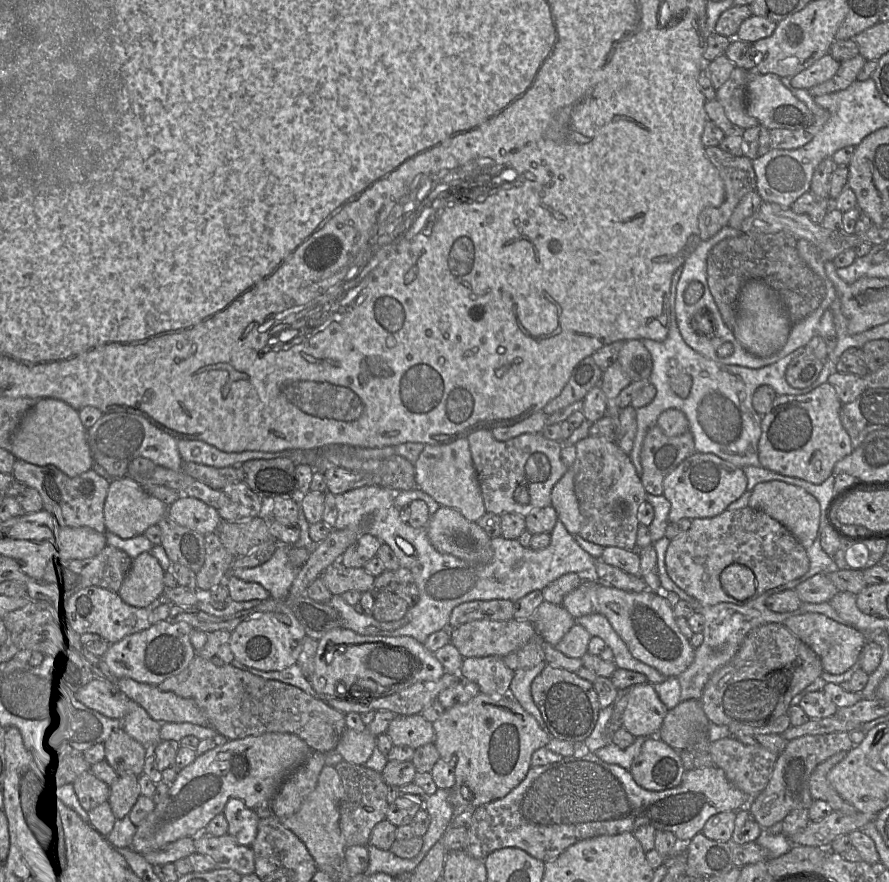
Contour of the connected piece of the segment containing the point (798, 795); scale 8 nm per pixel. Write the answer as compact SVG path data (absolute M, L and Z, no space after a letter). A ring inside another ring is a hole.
M848 732L806 735L787 741L779 754L766 788L747 805L748 811L762 828L769 828L782 821L794 809L808 809L814 799L809 790L809 779L815 768L840 751L854 746Z

